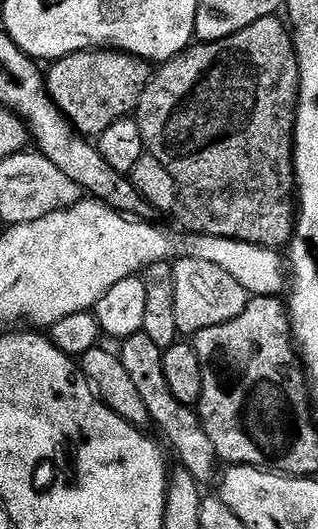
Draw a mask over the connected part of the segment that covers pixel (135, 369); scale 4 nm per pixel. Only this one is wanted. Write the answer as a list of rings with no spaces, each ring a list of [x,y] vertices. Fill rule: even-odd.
[[[142,331],[122,338],[121,345],[123,349],[118,350],[121,363],[125,363],[125,371],[129,371],[145,407],[149,407],[154,428],[159,428],[163,432],[162,440],[167,440],[175,448],[175,453],[179,456],[178,464],[187,469],[189,475],[193,475],[193,479],[200,483],[206,483],[211,476],[214,478],[215,465],[217,466],[215,448],[209,443],[209,435],[205,435],[198,412],[192,406],[183,405],[177,399],[173,399],[169,383],[165,383],[165,371],[161,367],[163,350]]]

